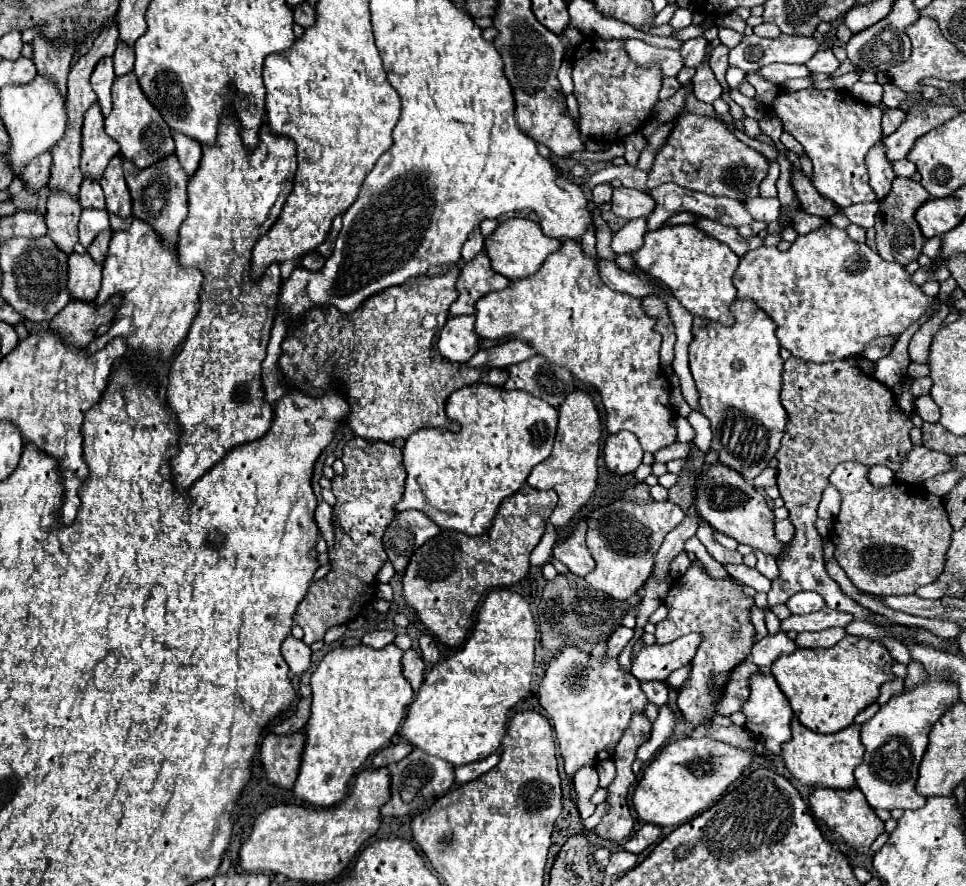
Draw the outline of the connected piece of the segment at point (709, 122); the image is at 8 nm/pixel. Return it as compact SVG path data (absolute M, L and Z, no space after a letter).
M683 112L667 138L667 144L657 152L649 172L647 188L657 188L665 182L679 184L693 192L709 196L727 196L735 200L755 198L759 184L767 176L769 162L763 154L741 142L721 120Z

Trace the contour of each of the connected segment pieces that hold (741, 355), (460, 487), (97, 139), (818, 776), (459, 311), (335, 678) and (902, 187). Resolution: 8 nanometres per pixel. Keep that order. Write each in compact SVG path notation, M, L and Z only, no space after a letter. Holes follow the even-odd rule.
M737 300L733 302L733 326L723 326L719 322L695 318L693 320L693 342L689 346L689 368L699 392L699 410L711 420L713 440L711 440L711 452L717 454L719 462L727 464L729 468L737 468L739 474L751 482L755 476L759 476L769 460L775 458L775 452L779 448L779 440L787 426L787 412L781 404L781 368L783 358L779 356L779 340L775 336L775 322L759 310L751 300ZM741 362L741 368L735 368L733 364Z
M473 384L455 390L445 412L449 420L461 426L459 432L425 428L405 440L405 494L395 508L421 510L441 530L477 536L491 526L501 500L513 496L531 470L549 458L557 434L557 410L523 390L507 392Z
M95 102L83 120L83 144L81 144L81 172L85 178L101 180L103 170L113 156L119 154L119 146L103 130L101 108Z
M797 718L791 722L793 738L783 744L783 760L787 770L801 782L813 788L833 788L833 790L851 790L855 788L855 768L861 764L865 746L859 738L859 724L851 724L835 734L815 734L807 730Z
M479 252L471 262L465 264L461 270L461 276L457 280L457 292L459 298L449 308L449 318L463 316L463 314L475 314L475 302L489 294L503 290L511 284L509 278L501 276L491 268L491 260L487 252Z
M365 644L353 646L353 648L335 648L325 654L325 658L319 662L311 676L311 716L303 728L305 734L305 746L301 754L301 768L297 782L293 786L293 796L309 802L311 806L333 806L345 798L347 786L351 778L357 774L361 764L381 748L389 746L393 734L401 726L401 720L405 716L405 706L413 700L413 690L409 682L401 674L401 656L403 650L399 650L395 644L389 644L381 650L373 650Z
M895 176L893 184L891 184L891 194L885 196L885 200L879 200L879 210L875 214L875 232L877 232L875 242L877 242L877 252L881 254L883 260L909 264L919 258L921 248L925 244L925 236L923 236L919 224L915 222L915 210L925 200L929 200L929 194L925 192L925 188L919 182L915 182L911 178Z

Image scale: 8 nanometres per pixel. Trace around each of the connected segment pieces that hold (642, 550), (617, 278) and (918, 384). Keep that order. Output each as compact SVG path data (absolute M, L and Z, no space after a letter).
M617 500L595 508L587 518L587 546L595 560L595 570L585 576L587 584L615 600L627 600L633 596L651 574L651 556L659 550L663 538L683 522L683 518L685 512L671 500Z
M597 258L597 272L601 276L601 280L613 288L613 290L619 290L619 292L627 292L635 298L645 298L645 296L651 296L655 294L653 286L649 286L647 282L643 280L637 280L635 274L629 274L621 268L617 268L617 264L613 260L605 260L605 258Z
M929 376L914 379L911 383L910 391L917 398L929 394L932 386L932 380Z

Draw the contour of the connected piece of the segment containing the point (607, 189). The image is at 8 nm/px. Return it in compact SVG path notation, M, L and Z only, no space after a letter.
M599 184L597 188L593 188L593 204L607 204L611 200L611 184Z

